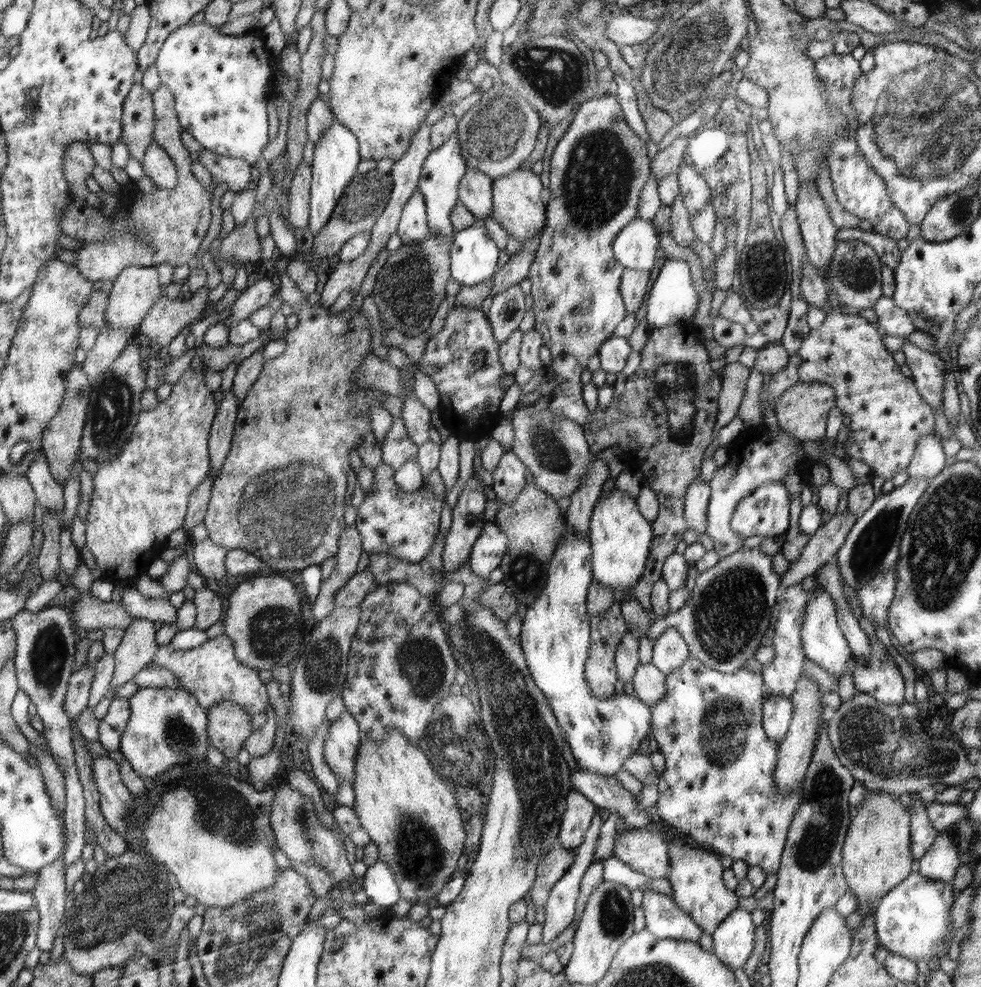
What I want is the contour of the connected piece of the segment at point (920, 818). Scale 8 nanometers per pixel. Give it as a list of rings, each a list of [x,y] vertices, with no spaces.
[[[919,791],[909,793],[915,798],[909,810],[911,813],[912,852],[914,852],[915,859],[919,861],[932,846],[939,831],[932,826],[927,817],[925,802],[920,797]]]

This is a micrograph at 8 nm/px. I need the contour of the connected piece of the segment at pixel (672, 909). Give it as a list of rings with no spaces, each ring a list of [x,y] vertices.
[[[644,889],[641,907],[645,914],[645,929],[654,936],[660,939],[700,942],[703,929],[672,897],[652,889]]]

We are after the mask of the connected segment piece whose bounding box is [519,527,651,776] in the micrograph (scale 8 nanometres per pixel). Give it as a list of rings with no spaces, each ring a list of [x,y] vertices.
[[[570,527],[566,529],[566,537],[562,545],[558,545],[551,560],[549,574],[545,580],[547,586],[543,588],[536,602],[528,607],[524,616],[519,641],[527,660],[528,670],[536,686],[547,697],[547,703],[562,729],[563,736],[566,736],[577,766],[600,776],[615,776],[624,768],[629,756],[639,752],[642,739],[651,734],[651,707],[638,697],[630,697],[625,692],[615,694],[610,699],[600,700],[592,692],[590,685],[586,684],[587,680],[584,680],[584,664],[587,664],[591,648],[591,622],[588,622],[586,612],[586,594],[589,594],[588,587],[594,579],[591,551],[591,541],[588,537],[578,535]]]

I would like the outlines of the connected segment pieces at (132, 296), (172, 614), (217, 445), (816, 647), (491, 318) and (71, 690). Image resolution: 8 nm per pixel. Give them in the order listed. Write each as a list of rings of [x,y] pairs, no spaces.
[[[127,267],[113,282],[105,312],[106,322],[111,328],[123,328],[136,336],[141,322],[152,311],[160,296],[162,296],[162,286],[158,282],[158,274],[154,267]]]
[[[126,586],[120,602],[134,619],[164,622],[176,626],[177,609],[168,600],[154,600],[135,587]]]
[[[229,391],[221,401],[220,408],[214,418],[212,430],[210,430],[210,474],[214,480],[218,479],[222,465],[228,456],[234,430],[234,423],[240,402],[237,402],[234,393]]]
[[[816,580],[813,587],[814,597],[808,601],[808,607],[804,609],[804,621],[801,626],[801,645],[805,656],[811,658],[820,668],[823,668],[833,676],[842,676],[847,671],[846,664],[853,656],[848,641],[844,638],[843,632],[838,626],[836,617],[836,605],[830,598],[830,594],[825,592]]]
[[[515,284],[493,297],[487,319],[494,328],[496,342],[502,344],[522,322],[525,308],[525,294],[519,284]]]
[[[94,666],[73,671],[63,702],[70,719],[77,717],[87,708],[93,680],[95,680]]]

